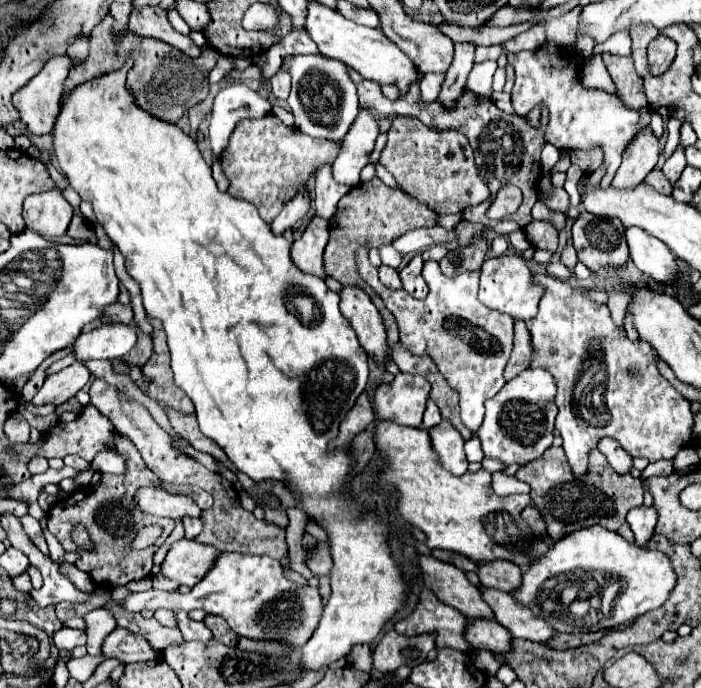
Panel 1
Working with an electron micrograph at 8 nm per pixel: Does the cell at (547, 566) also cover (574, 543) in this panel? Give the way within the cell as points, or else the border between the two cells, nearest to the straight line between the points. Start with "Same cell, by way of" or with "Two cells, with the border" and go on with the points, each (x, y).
Same cell, by way of (559, 555)

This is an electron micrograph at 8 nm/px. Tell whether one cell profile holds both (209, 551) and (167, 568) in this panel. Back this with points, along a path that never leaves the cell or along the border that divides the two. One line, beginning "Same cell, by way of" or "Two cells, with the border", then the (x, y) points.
Same cell, by way of (188, 562)

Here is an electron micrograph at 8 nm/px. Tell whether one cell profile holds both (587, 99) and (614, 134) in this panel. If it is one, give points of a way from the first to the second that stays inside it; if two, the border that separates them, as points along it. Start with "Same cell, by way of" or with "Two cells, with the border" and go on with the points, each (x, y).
Same cell, by way of (595, 119)

